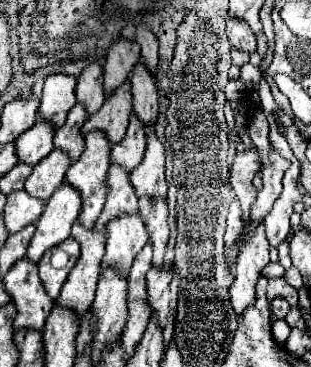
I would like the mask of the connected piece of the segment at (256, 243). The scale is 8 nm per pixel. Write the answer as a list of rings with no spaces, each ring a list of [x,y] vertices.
[[[257,226],[251,240],[239,252],[235,282],[229,288],[231,306],[237,316],[241,316],[245,308],[249,308],[255,302],[255,286],[267,264],[269,264],[269,242],[265,238],[265,228]]]

